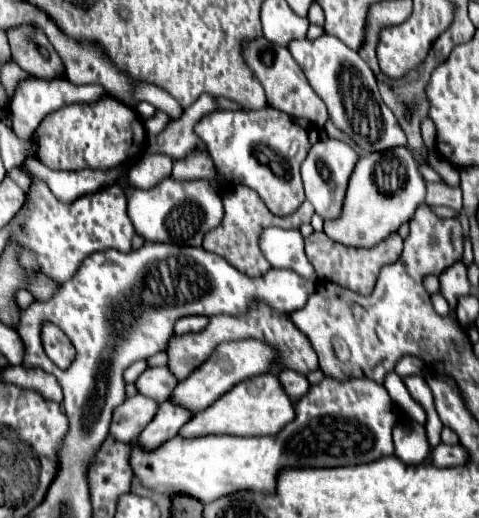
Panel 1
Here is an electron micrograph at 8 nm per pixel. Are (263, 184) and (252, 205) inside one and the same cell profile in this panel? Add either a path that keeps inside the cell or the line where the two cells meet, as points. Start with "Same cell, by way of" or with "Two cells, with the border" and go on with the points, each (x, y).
Two cells, with the border (228, 184), (249, 186), (260, 195), (268, 210), (279, 217), (293, 214), (305, 200)

